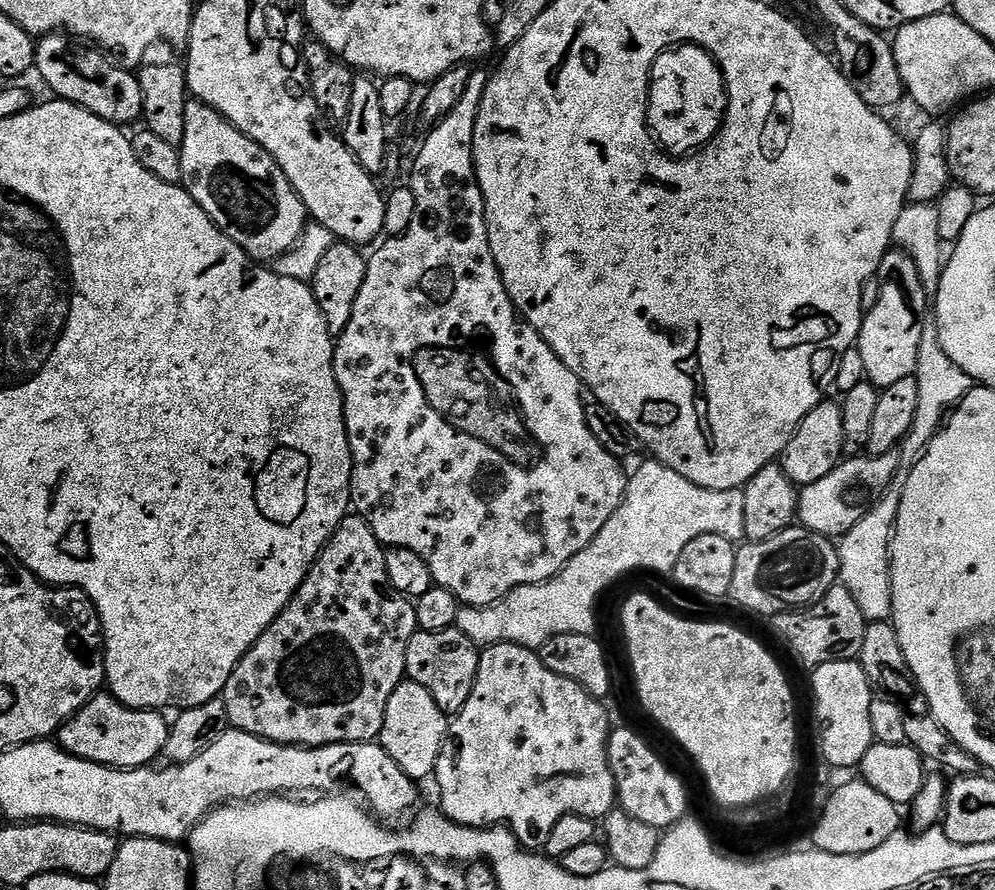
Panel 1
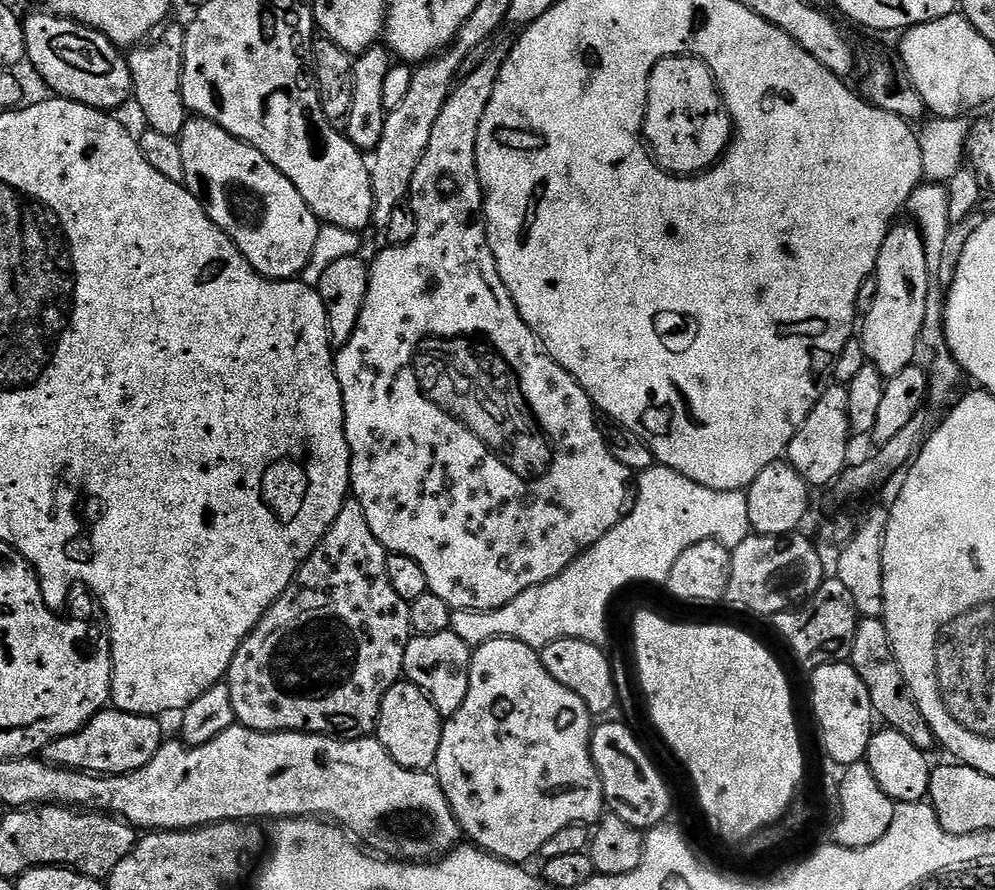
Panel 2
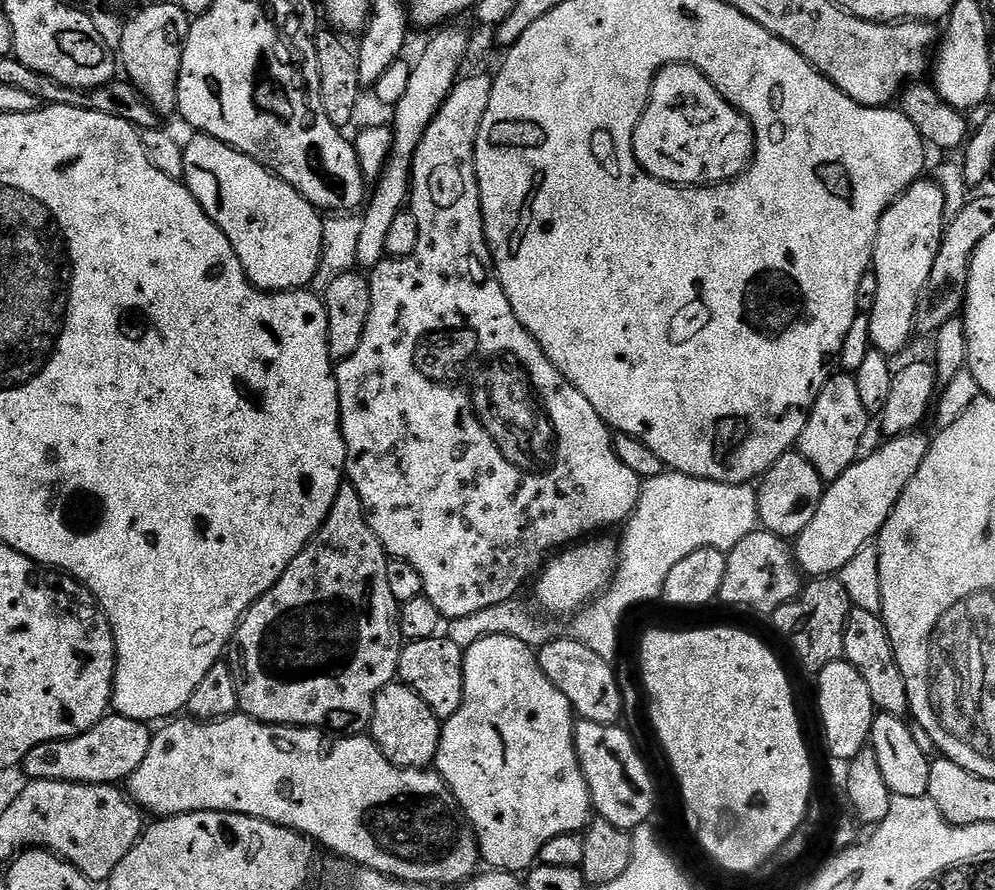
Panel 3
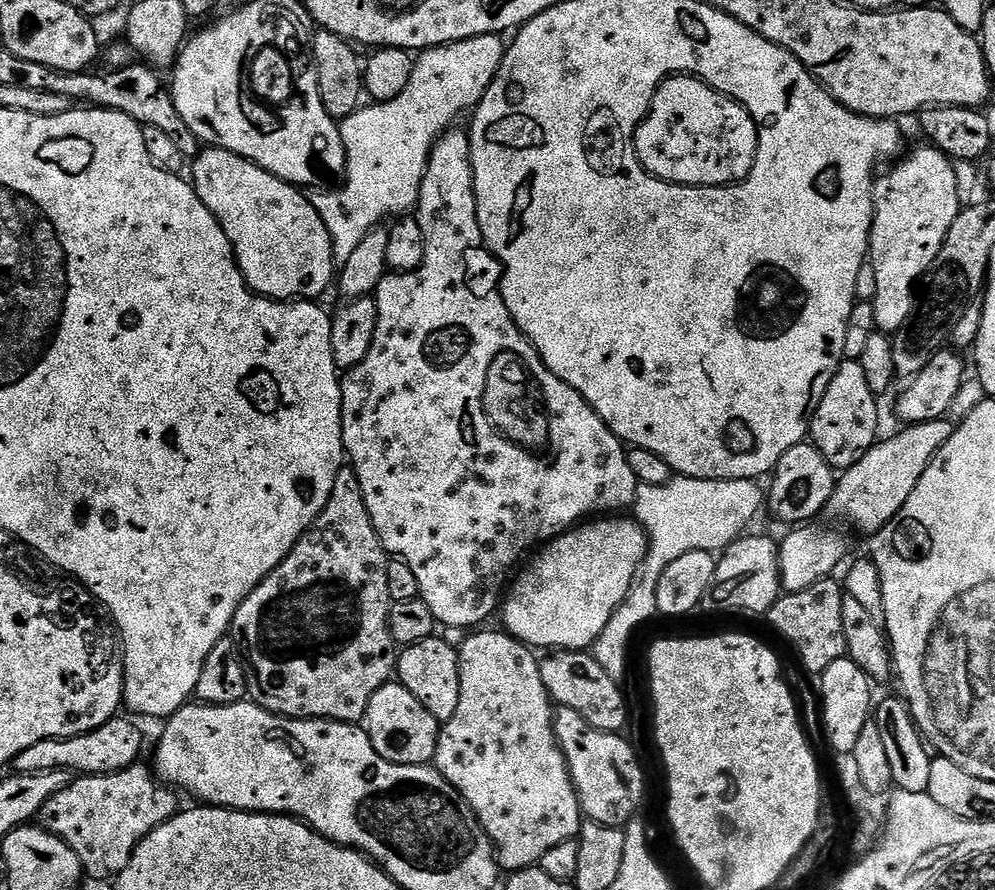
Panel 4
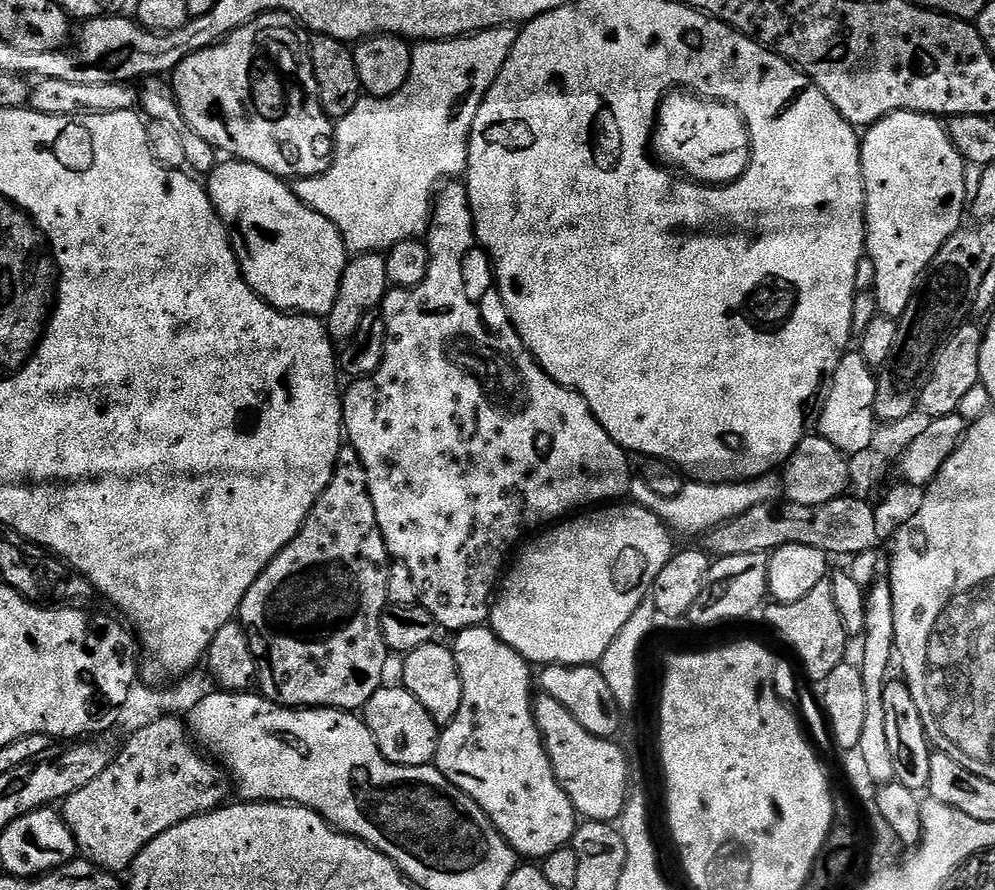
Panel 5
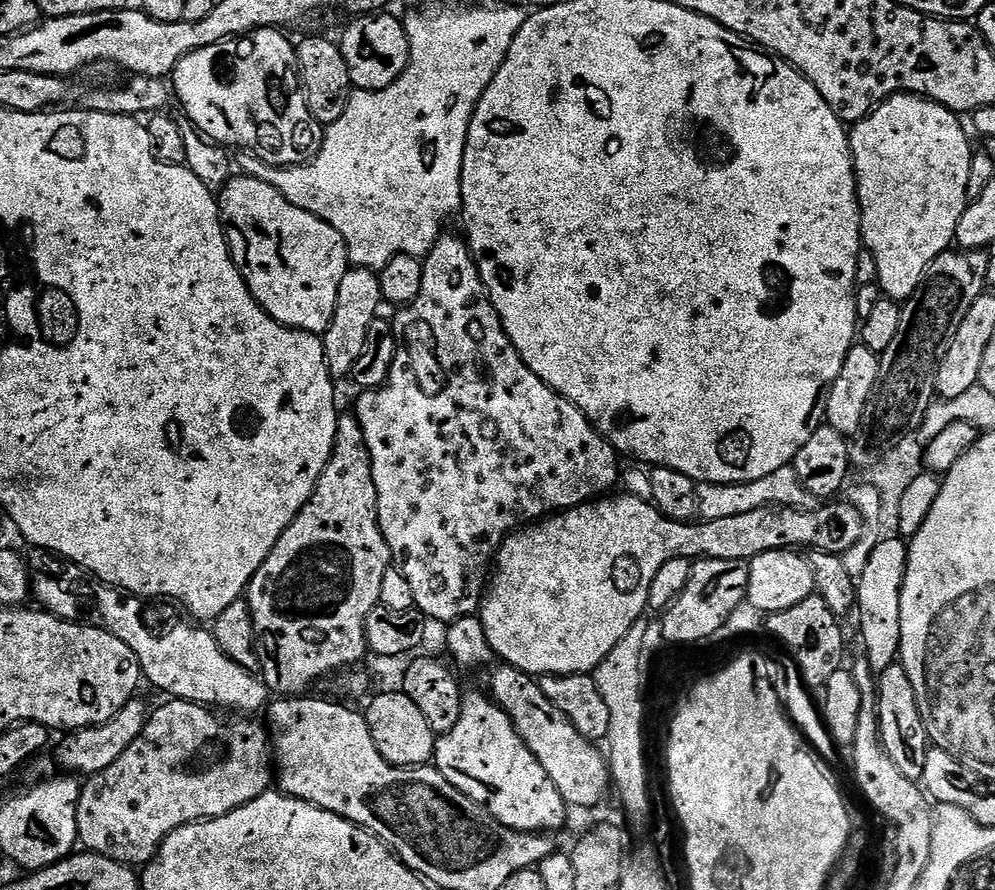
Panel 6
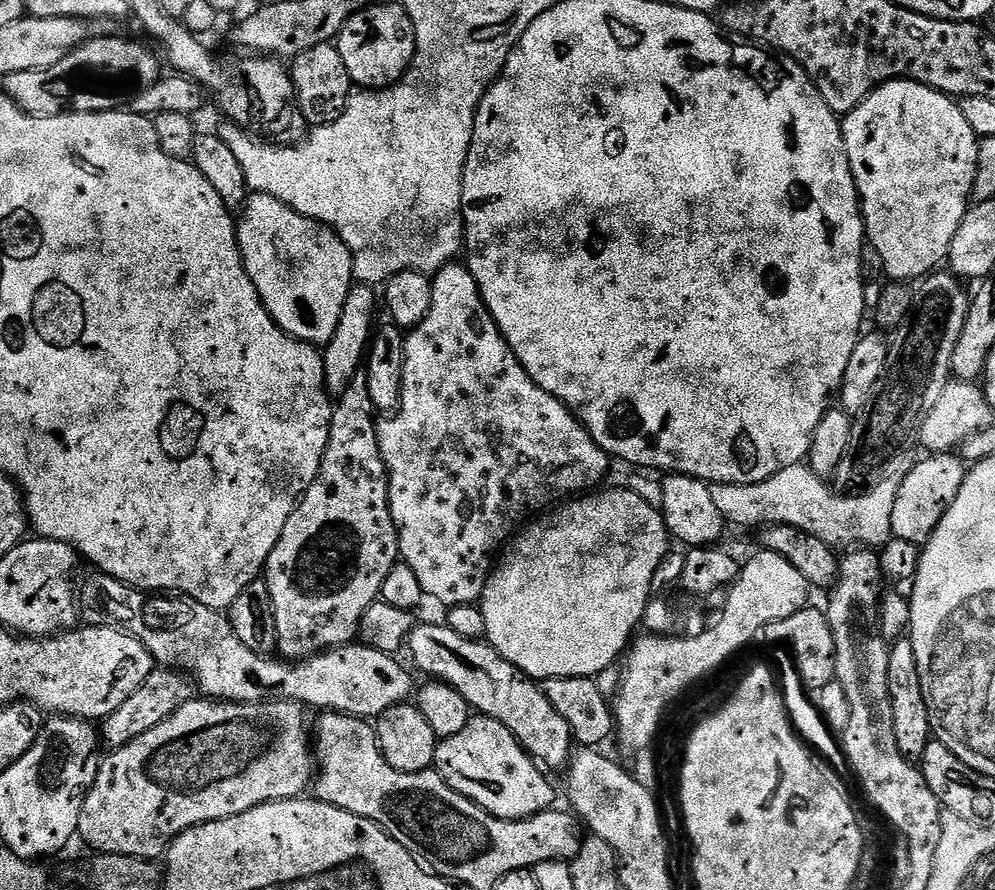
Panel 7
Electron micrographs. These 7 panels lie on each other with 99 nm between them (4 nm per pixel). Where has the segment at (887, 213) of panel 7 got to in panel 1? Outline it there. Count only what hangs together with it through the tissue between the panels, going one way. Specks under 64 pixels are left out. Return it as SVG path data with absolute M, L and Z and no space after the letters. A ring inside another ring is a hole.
M889 250L876 271L880 281L878 303L874 310L865 312L860 327L858 347L862 354L862 366L867 383L876 388L894 386L902 378L915 376L918 366L918 345L922 343L922 326L930 312L930 297L922 290L918 269L905 252Z

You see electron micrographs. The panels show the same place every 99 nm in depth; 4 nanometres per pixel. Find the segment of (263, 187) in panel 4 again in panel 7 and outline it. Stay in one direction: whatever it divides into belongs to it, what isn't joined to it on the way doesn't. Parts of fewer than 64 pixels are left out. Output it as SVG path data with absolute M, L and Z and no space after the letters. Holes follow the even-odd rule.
M252 192L236 220L236 241L246 274L250 274L250 282L254 282L254 290L258 290L258 298L262 298L274 323L296 340L317 346L328 344L334 338L334 330L338 330L342 306L346 306L346 298L354 286L352 255L334 229L298 214L278 202L278 198L270 198L270 194Z

